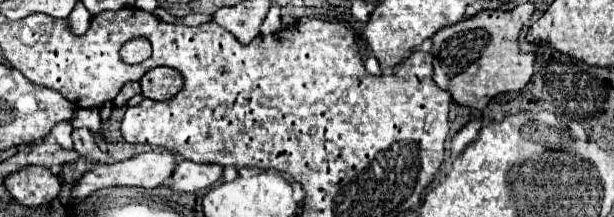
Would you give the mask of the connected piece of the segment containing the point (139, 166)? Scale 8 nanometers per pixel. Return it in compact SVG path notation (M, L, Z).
M163 149L163 151L149 151L149 153L137 153L129 159L123 159L123 161L117 161L113 165L105 165L105 163L99 163L93 171L85 173L81 177L81 181L77 183L77 187L73 189L73 197L75 201L83 201L87 195L91 195L93 191L97 189L103 189L103 187L113 187L113 185L131 185L131 187L147 187L147 189L153 189L153 187L159 187L165 183L167 177L171 177L171 173L175 171L175 165L177 165L177 153L175 151L169 151L169 149Z

